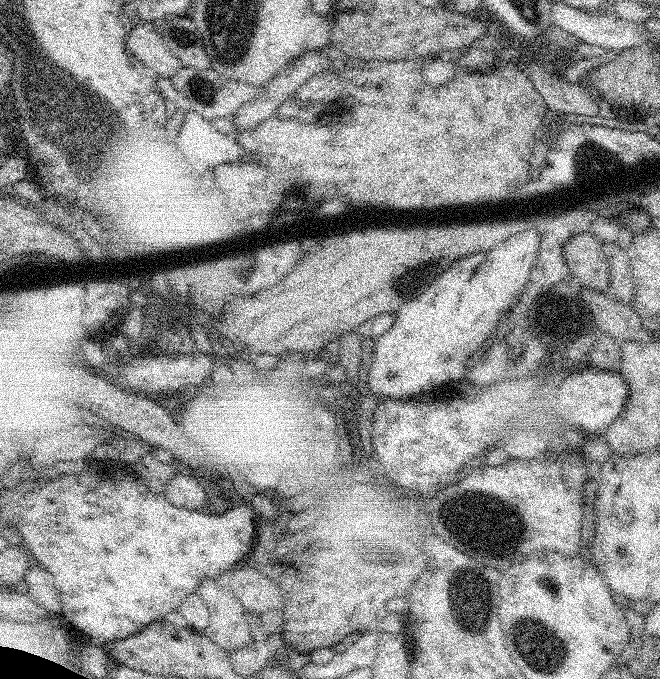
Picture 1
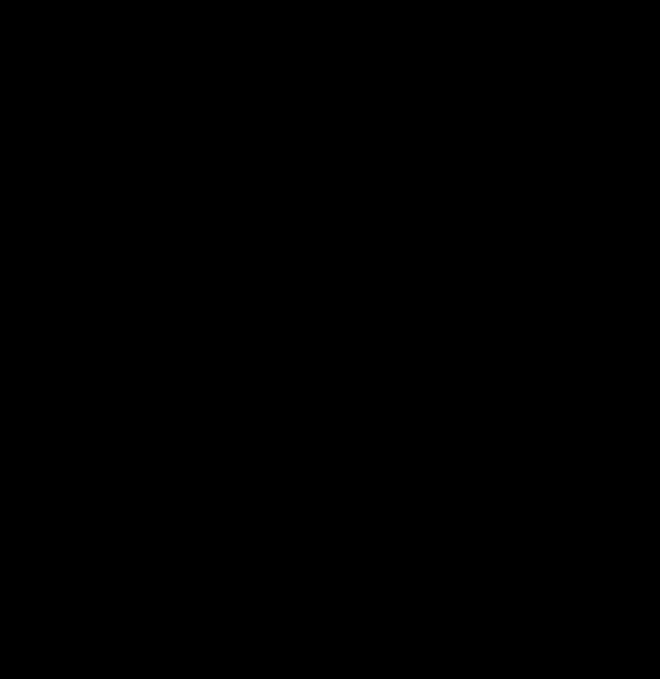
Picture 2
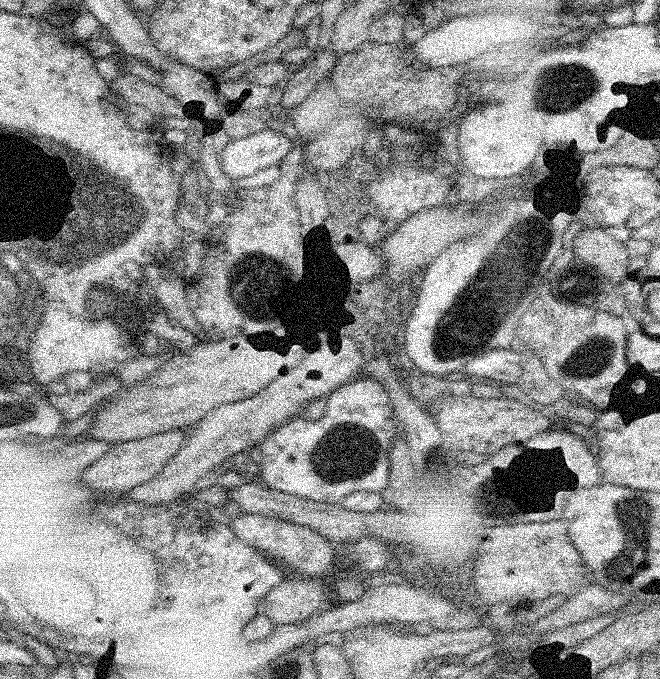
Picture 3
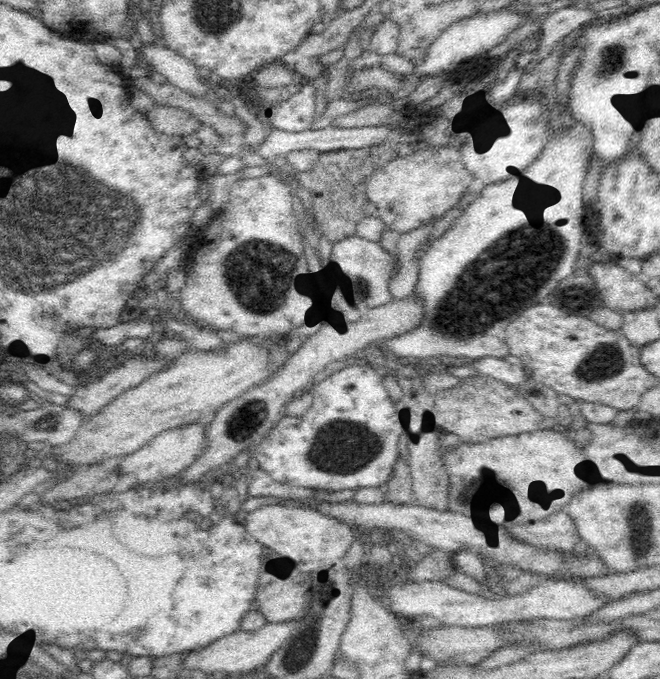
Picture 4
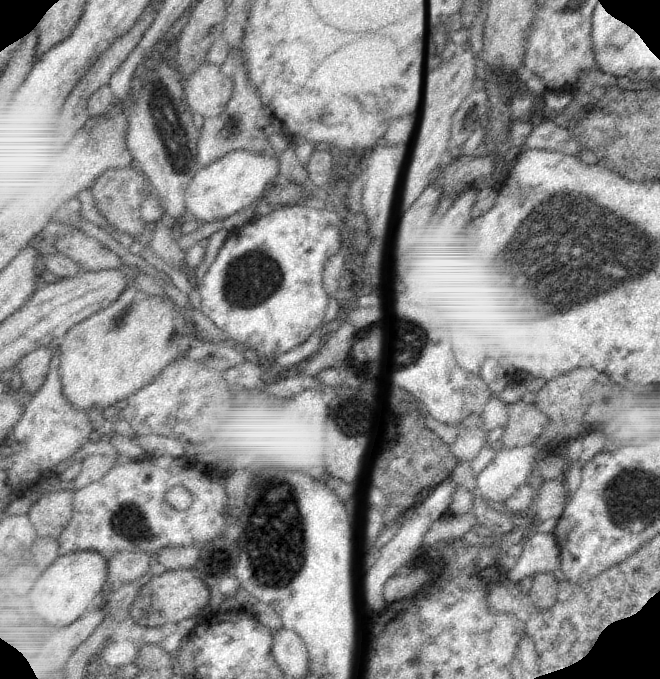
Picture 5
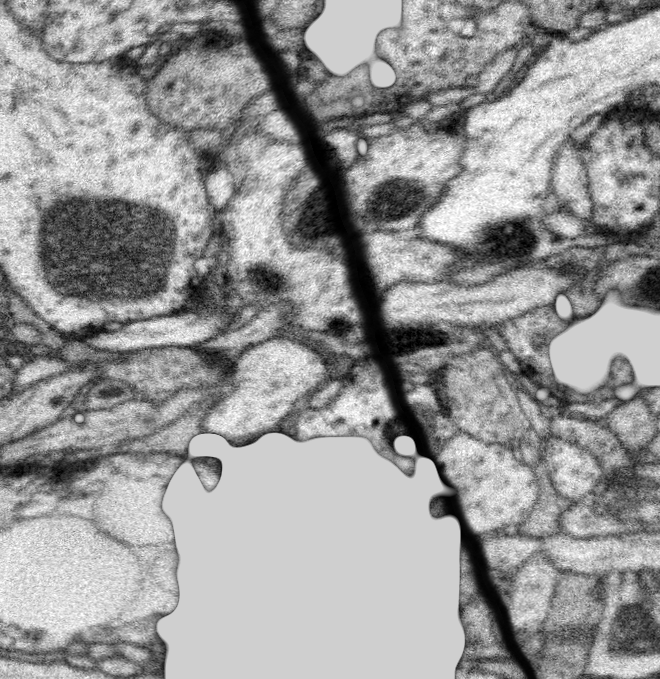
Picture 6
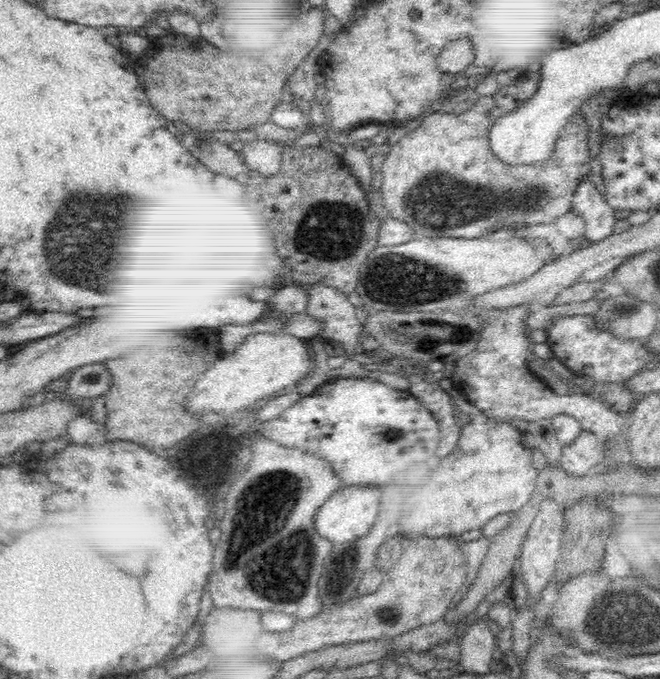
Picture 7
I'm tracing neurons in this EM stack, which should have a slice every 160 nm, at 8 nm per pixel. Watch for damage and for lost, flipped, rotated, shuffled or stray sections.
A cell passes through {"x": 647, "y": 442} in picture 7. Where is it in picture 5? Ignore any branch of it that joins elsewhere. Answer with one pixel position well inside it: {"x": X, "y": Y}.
{"x": 49, "y": 514}

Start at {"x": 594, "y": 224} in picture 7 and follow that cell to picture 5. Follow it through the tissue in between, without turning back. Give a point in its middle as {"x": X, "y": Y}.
{"x": 287, "y": 650}

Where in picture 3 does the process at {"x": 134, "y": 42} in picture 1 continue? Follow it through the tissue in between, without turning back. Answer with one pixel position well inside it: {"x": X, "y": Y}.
{"x": 135, "y": 91}

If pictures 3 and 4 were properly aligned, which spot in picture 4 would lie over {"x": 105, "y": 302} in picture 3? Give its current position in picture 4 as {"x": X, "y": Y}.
{"x": 82, "y": 315}

